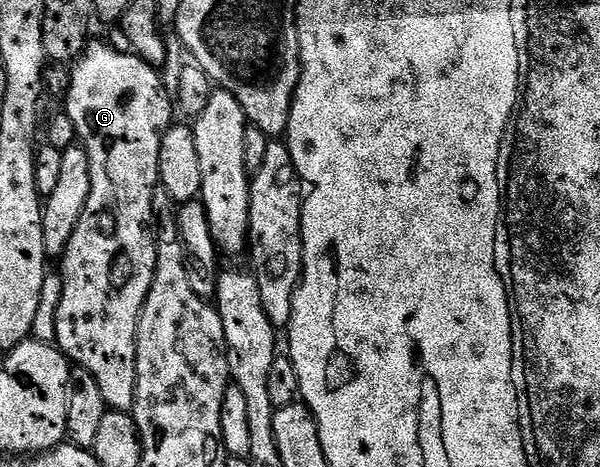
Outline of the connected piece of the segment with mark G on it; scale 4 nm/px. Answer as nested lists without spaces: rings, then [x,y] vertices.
[[[95,41],[88,42],[83,54],[79,56],[70,71],[71,84],[67,87],[65,114],[69,117],[69,121],[73,121],[73,129],[78,142],[87,148],[91,184],[89,185],[89,201],[85,201],[85,213],[81,213],[81,217],[77,221],[77,229],[73,229],[73,237],[69,237],[69,245],[63,250],[61,256],[63,264],[57,267],[57,273],[61,277],[63,288],[61,289],[61,305],[57,305],[57,333],[55,334],[54,346],[58,347],[66,359],[74,366],[93,373],[93,378],[101,389],[101,397],[105,397],[110,410],[131,413],[135,409],[135,390],[137,389],[137,325],[141,317],[141,309],[145,305],[145,297],[153,285],[155,266],[157,265],[157,249],[155,248],[157,235],[153,230],[151,202],[153,201],[153,193],[156,187],[160,186],[159,150],[161,149],[161,141],[159,136],[168,127],[172,126],[173,99],[168,88],[167,91],[163,88],[163,83],[159,80],[160,72],[158,70],[151,68],[144,59],[139,58],[134,53],[129,55],[117,53],[105,41],[99,41],[99,43],[95,43]]]

